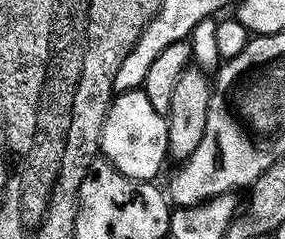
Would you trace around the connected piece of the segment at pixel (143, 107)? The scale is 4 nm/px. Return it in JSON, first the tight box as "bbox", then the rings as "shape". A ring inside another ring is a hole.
{"bbox":[100,90,170,183],"shape":[[[145,90],[121,92],[110,106],[100,149],[120,149],[120,157],[116,157],[116,161],[122,163],[126,159],[124,177],[141,183],[153,183],[159,178],[157,175],[161,173],[170,152],[167,116],[156,113]]]}

